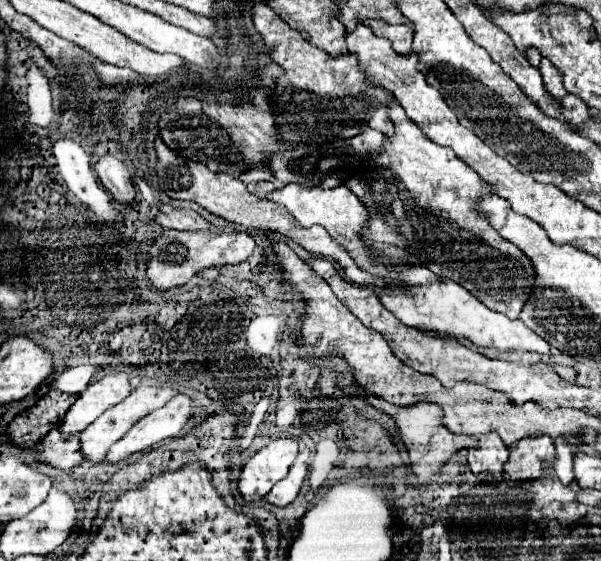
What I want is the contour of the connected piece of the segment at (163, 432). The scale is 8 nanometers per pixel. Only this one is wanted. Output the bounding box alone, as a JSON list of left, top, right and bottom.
[105,395,193,463]

